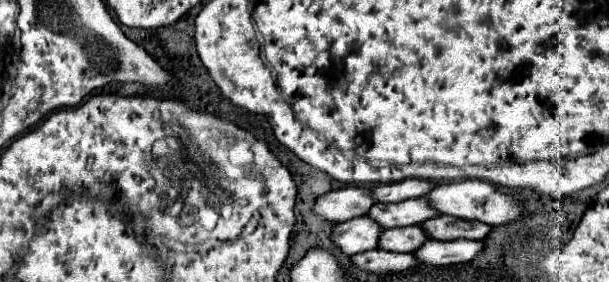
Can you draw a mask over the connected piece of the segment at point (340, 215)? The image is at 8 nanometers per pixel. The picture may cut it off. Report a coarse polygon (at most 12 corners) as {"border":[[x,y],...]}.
{"border":[[348,186],[316,198],[312,212],[346,222],[372,208],[368,188]]}

